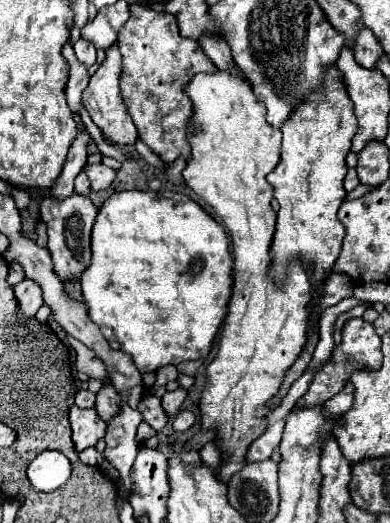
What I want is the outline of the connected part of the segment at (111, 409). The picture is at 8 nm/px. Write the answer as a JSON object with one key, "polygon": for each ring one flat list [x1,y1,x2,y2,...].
{"polygon":[[103,385,103,389,97,393,95,409,99,411,99,415,105,423,109,423,109,419,113,419,113,415,117,415,117,411,121,411,121,397,117,395,113,385]]}

